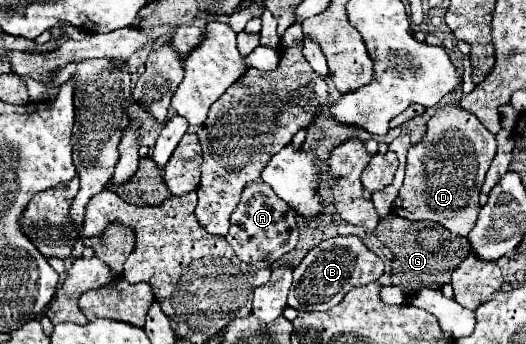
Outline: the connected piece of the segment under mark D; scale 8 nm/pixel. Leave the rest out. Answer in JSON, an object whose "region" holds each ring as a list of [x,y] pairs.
{"region":[[[443,106],[439,108],[433,118],[427,122],[427,132],[421,142],[413,144],[407,154],[407,172],[405,172],[405,182],[403,188],[397,196],[397,200],[391,204],[391,212],[395,216],[407,218],[407,220],[433,220],[447,230],[467,236],[471,228],[477,222],[479,214],[479,192],[485,180],[485,174],[489,170],[491,160],[495,158],[497,152],[497,142],[495,136],[477,122],[477,116],[465,112],[459,106]]]}

